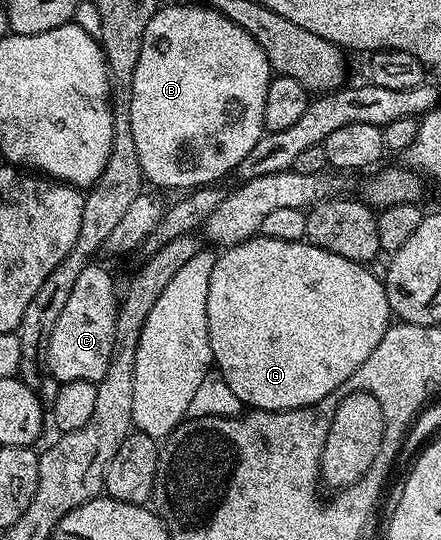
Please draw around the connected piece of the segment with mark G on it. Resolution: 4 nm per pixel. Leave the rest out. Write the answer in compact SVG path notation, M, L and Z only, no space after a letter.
M259 234L252 239L236 244L232 248L223 249L216 256L214 270L210 274L210 290L206 294L206 322L210 334L210 346L214 368L220 372L228 386L240 399L241 405L261 412L281 412L282 410L294 410L295 408L309 408L318 403L326 394L338 390L370 354L374 354L374 346L382 342L382 334L390 326L393 319L392 311L386 298L384 281L379 275L372 273L371 267L350 262L350 258L342 258L338 254L330 254L330 250L322 250L318 246L295 240L294 242L278 242L274 238L266 238Z

